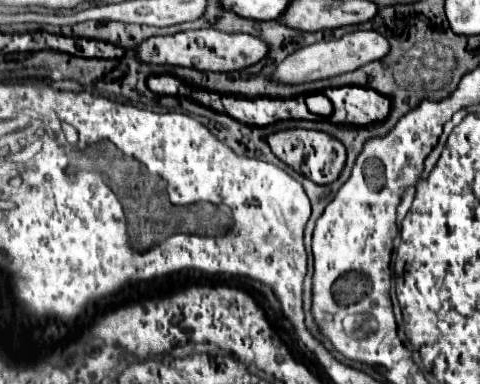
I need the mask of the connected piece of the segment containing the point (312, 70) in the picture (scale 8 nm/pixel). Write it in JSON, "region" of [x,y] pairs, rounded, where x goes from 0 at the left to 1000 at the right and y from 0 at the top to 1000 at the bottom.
{"region":[[[742,78],[729,89],[717,89],[704,104],[683,104],[683,109],[658,109],[650,120],[625,125],[613,141],[604,141],[588,167],[579,167],[571,188],[571,208],[592,214],[592,219],[629,219],[629,214],[650,214],[650,208],[671,208],[671,203],[692,203],[717,188],[733,188],[767,161],[792,156],[813,135],[808,104],[783,83],[783,78]]]}

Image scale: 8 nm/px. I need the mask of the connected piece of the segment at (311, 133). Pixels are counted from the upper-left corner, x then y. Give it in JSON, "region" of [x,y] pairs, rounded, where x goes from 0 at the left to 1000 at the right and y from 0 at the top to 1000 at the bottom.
{"region":[[[638,333],[583,339],[583,344],[571,344],[558,354],[558,375],[588,422],[596,422],[604,438],[633,453],[638,464],[646,464],[658,479],[696,474],[708,458],[717,422],[721,422],[721,385],[708,375],[708,365],[700,365],[696,354],[688,354],[671,339],[638,339]]]}

